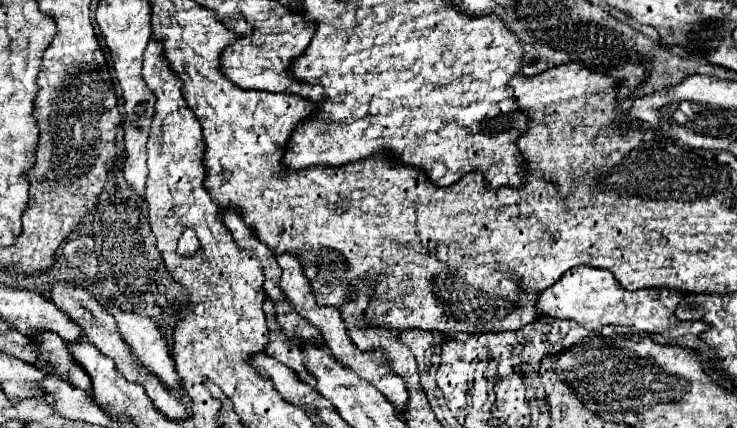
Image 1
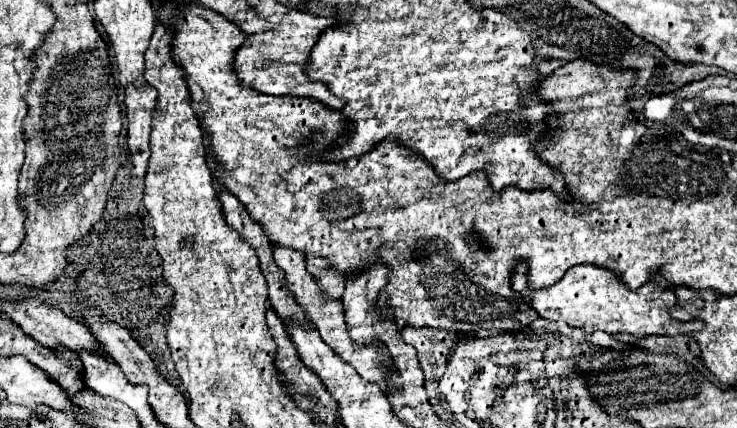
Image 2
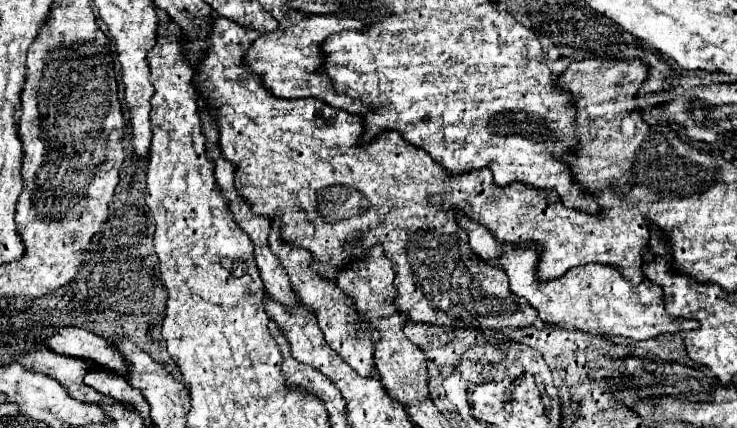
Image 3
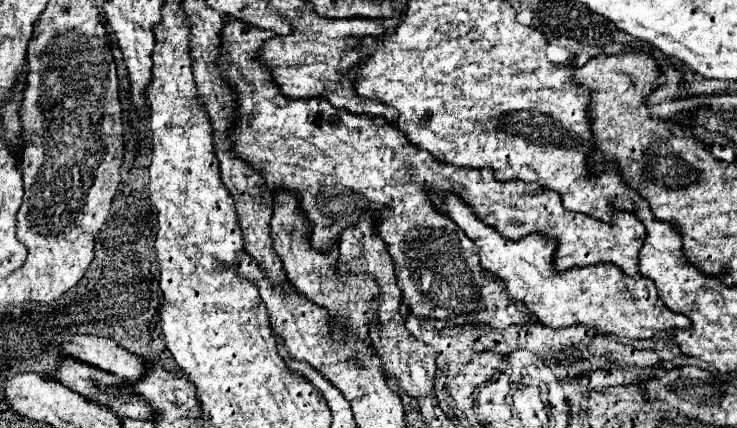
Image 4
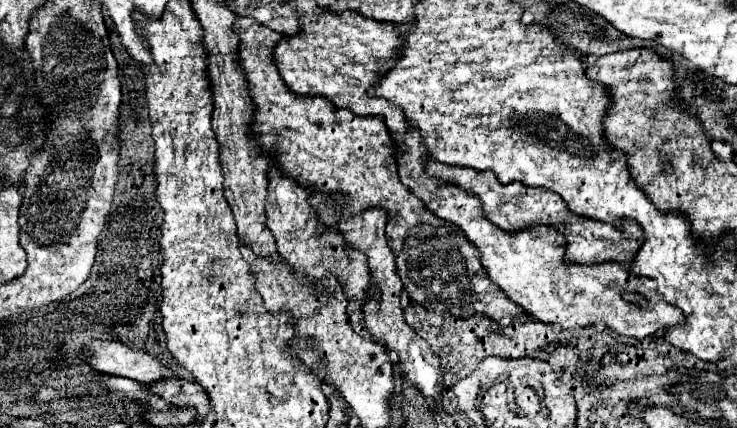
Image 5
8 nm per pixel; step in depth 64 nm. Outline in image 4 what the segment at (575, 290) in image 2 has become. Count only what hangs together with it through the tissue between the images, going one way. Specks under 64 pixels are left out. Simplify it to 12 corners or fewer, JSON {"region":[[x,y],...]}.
{"region":[[432,196],[482,268],[550,328],[644,340],[688,326],[614,264],[556,272],[546,236],[506,240]]}

